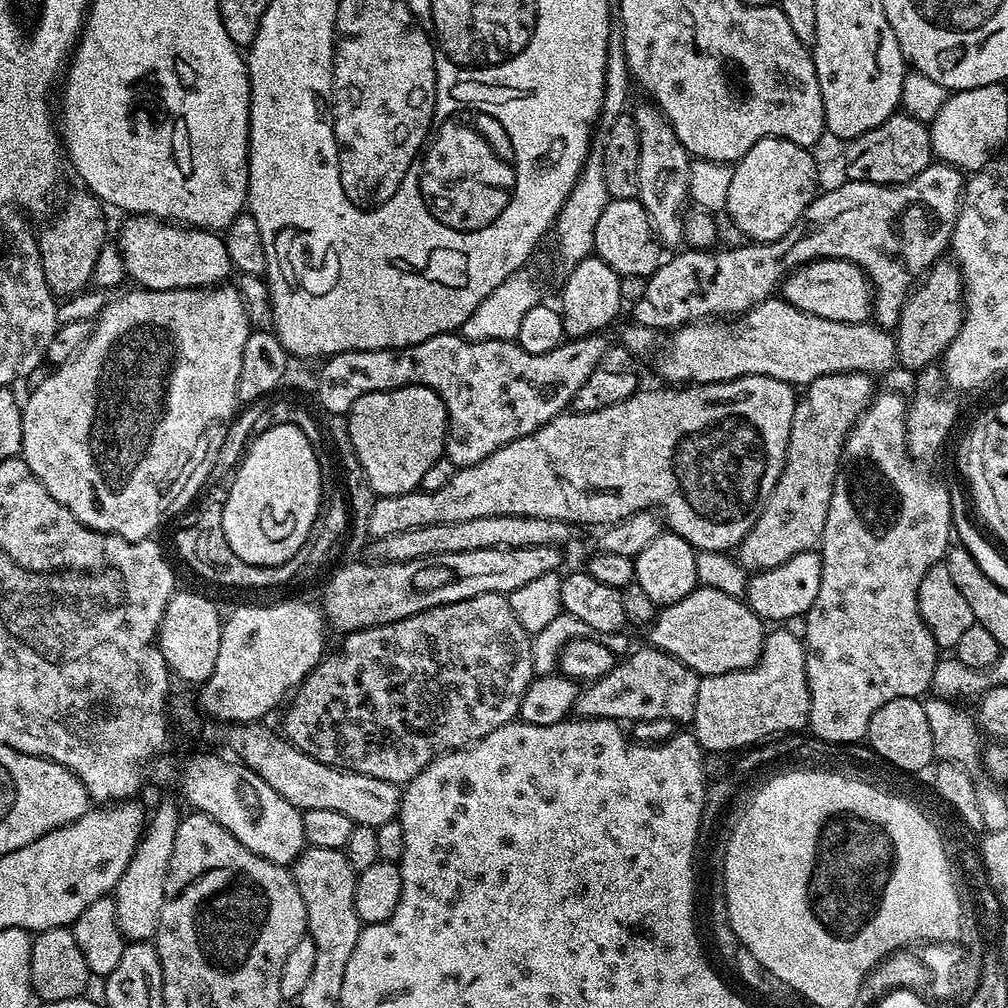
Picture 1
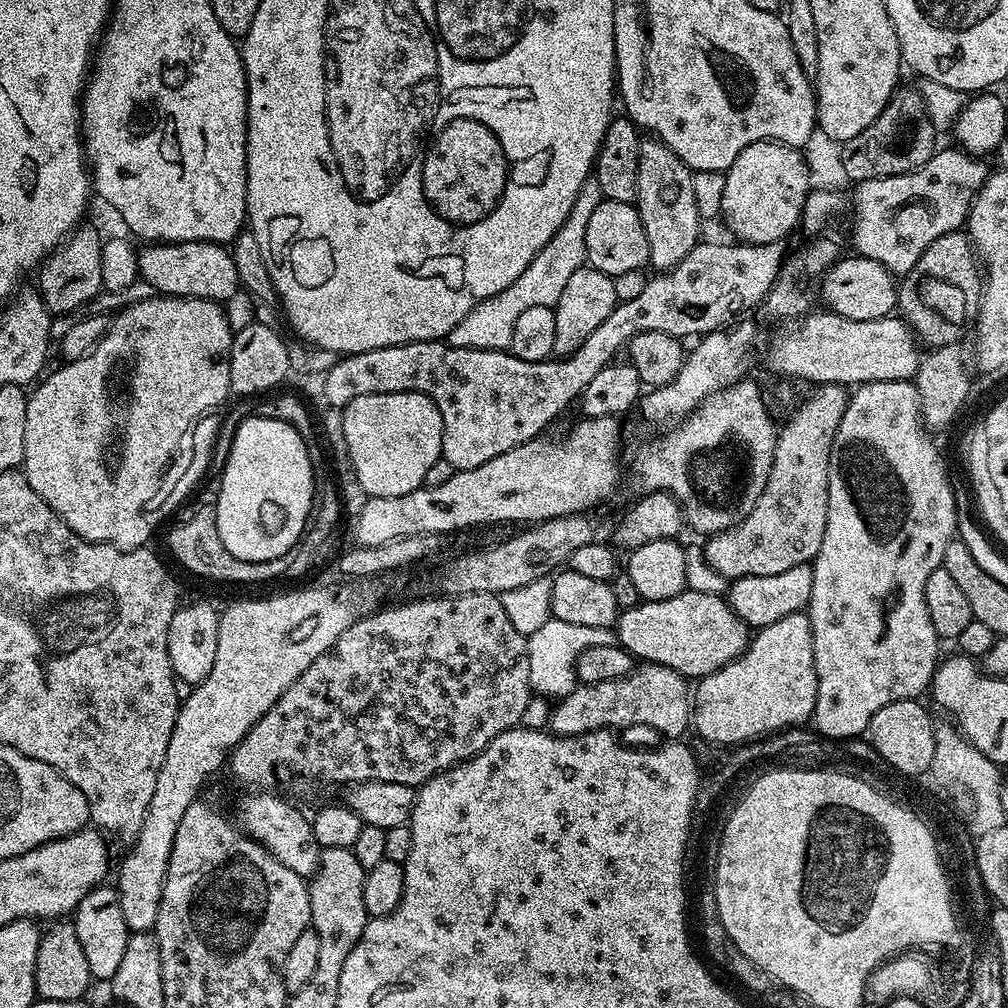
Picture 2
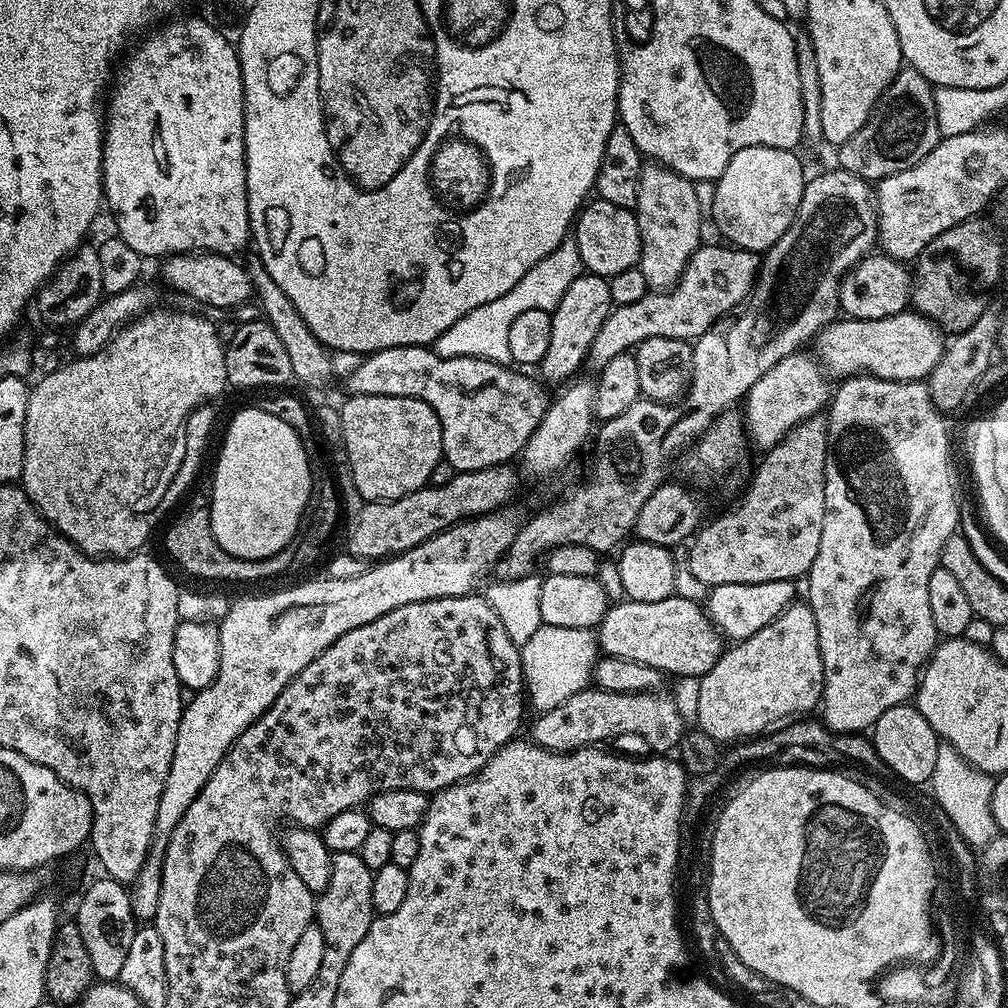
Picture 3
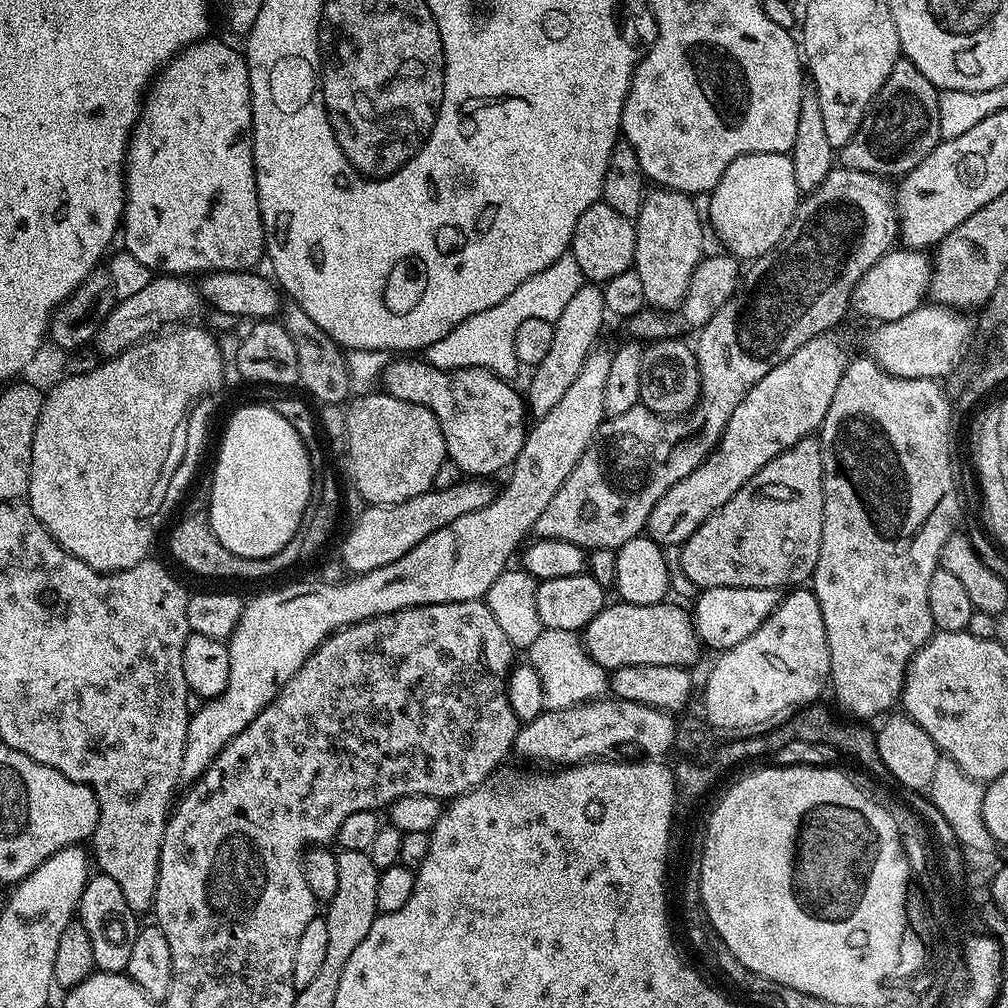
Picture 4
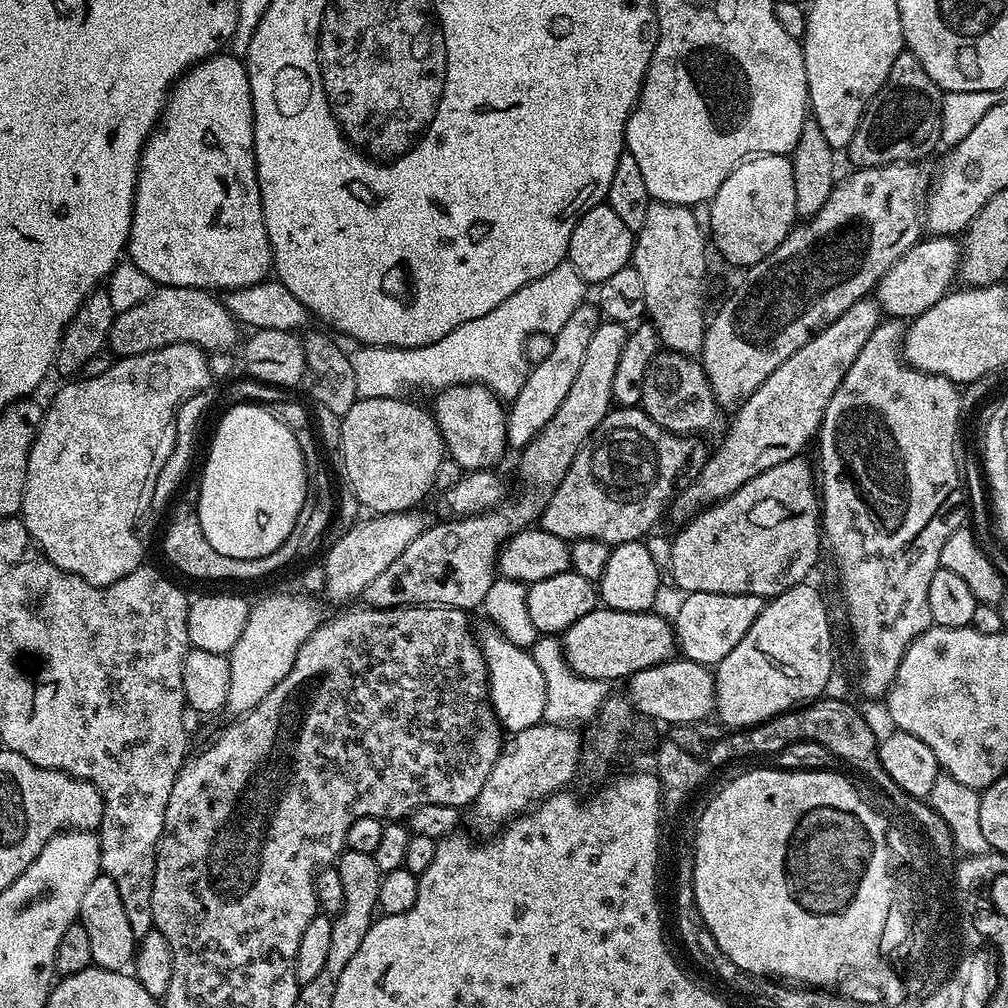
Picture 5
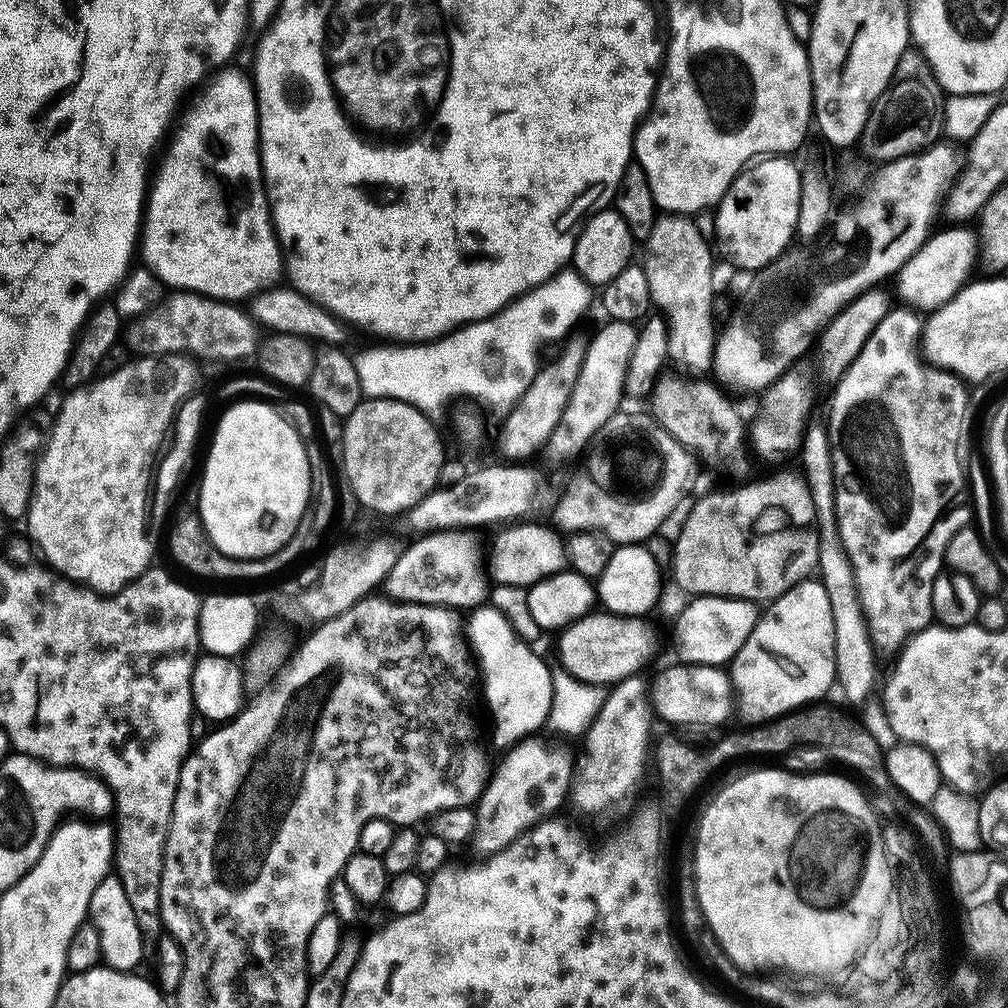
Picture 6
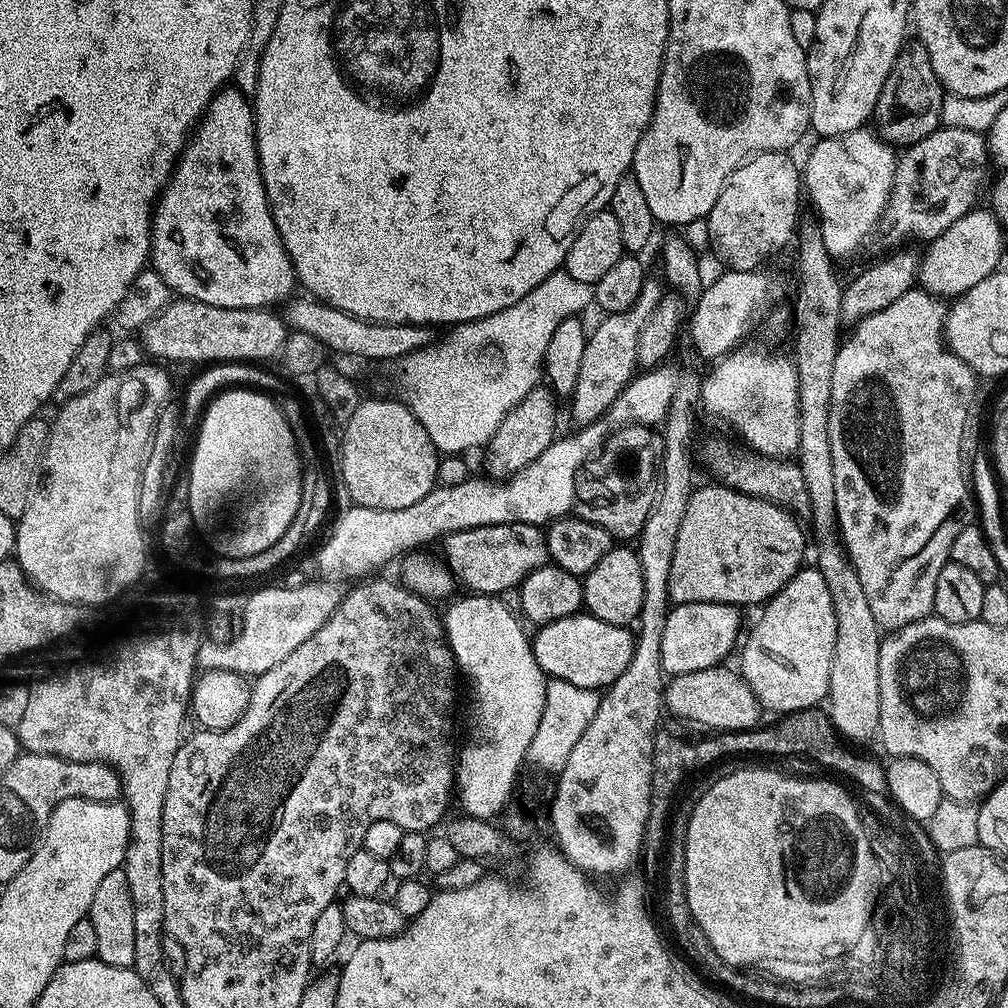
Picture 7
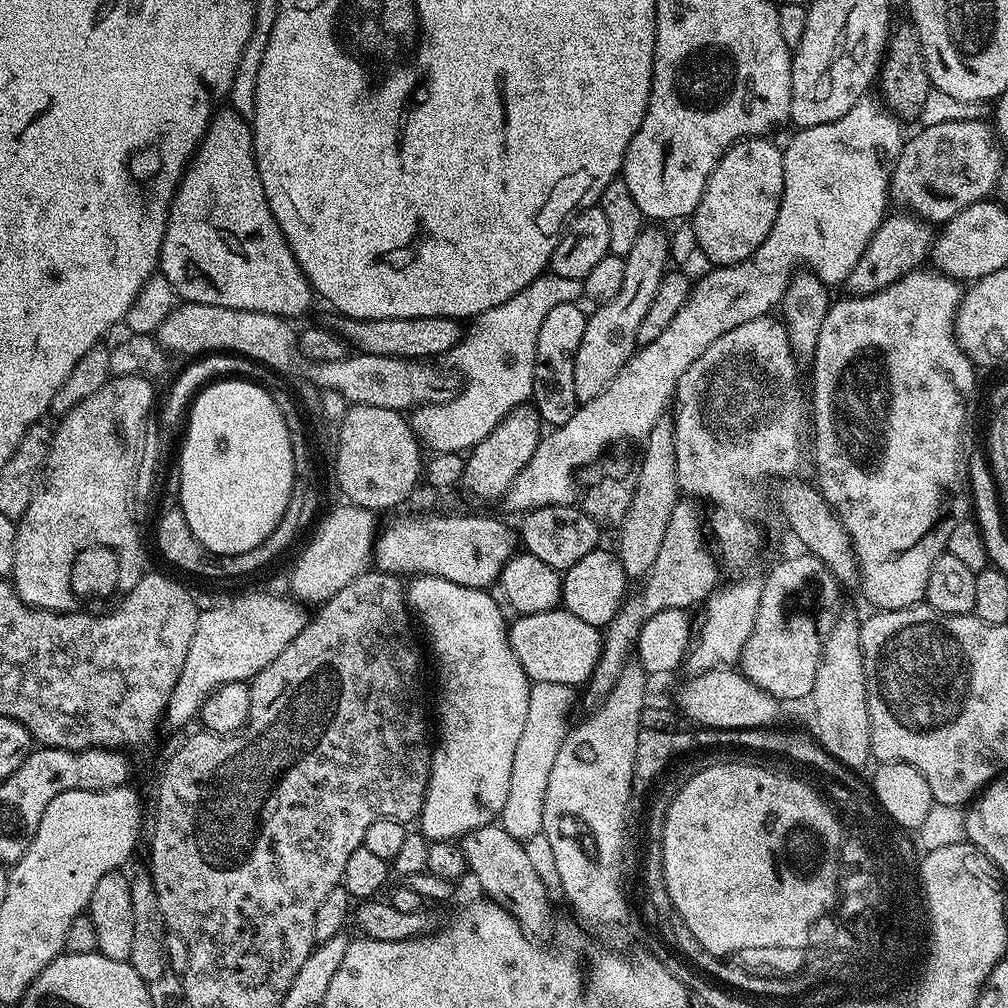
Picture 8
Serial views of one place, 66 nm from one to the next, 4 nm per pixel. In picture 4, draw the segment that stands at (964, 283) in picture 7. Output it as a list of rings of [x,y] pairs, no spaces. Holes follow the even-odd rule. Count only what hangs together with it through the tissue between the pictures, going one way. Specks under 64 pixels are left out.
[[[896,246],[878,259],[866,274],[862,274],[858,286],[854,286],[852,292],[851,307],[855,311],[857,308],[862,315],[869,316],[872,322],[906,318],[906,314],[925,303],[931,286],[931,259],[923,251]]]

